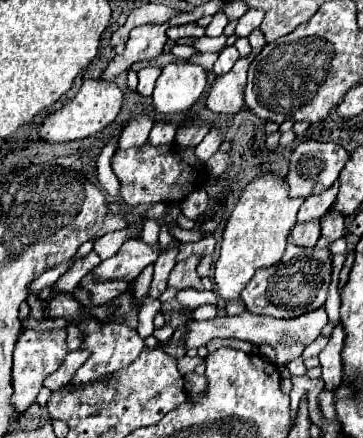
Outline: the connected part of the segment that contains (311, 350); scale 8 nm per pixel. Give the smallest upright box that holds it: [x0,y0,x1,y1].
[302,336,329,359]

